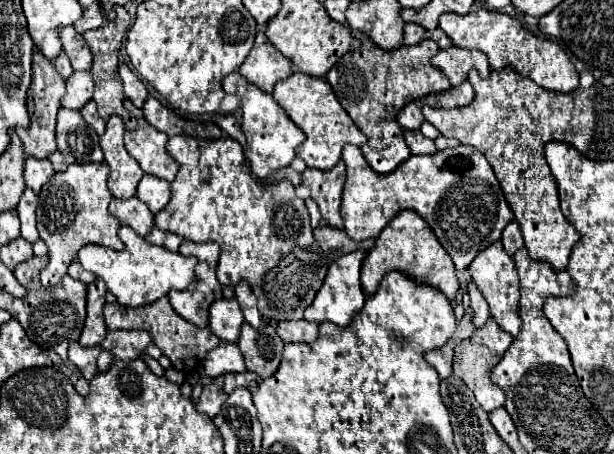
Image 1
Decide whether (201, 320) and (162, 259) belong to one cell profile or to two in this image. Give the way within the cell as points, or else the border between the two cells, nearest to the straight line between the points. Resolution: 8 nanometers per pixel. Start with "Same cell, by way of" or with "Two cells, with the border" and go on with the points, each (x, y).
Two cells, with the border (168, 295), (168, 292), (173, 289), (187, 290), (195, 278), (196, 258), (184, 256), (179, 252)

